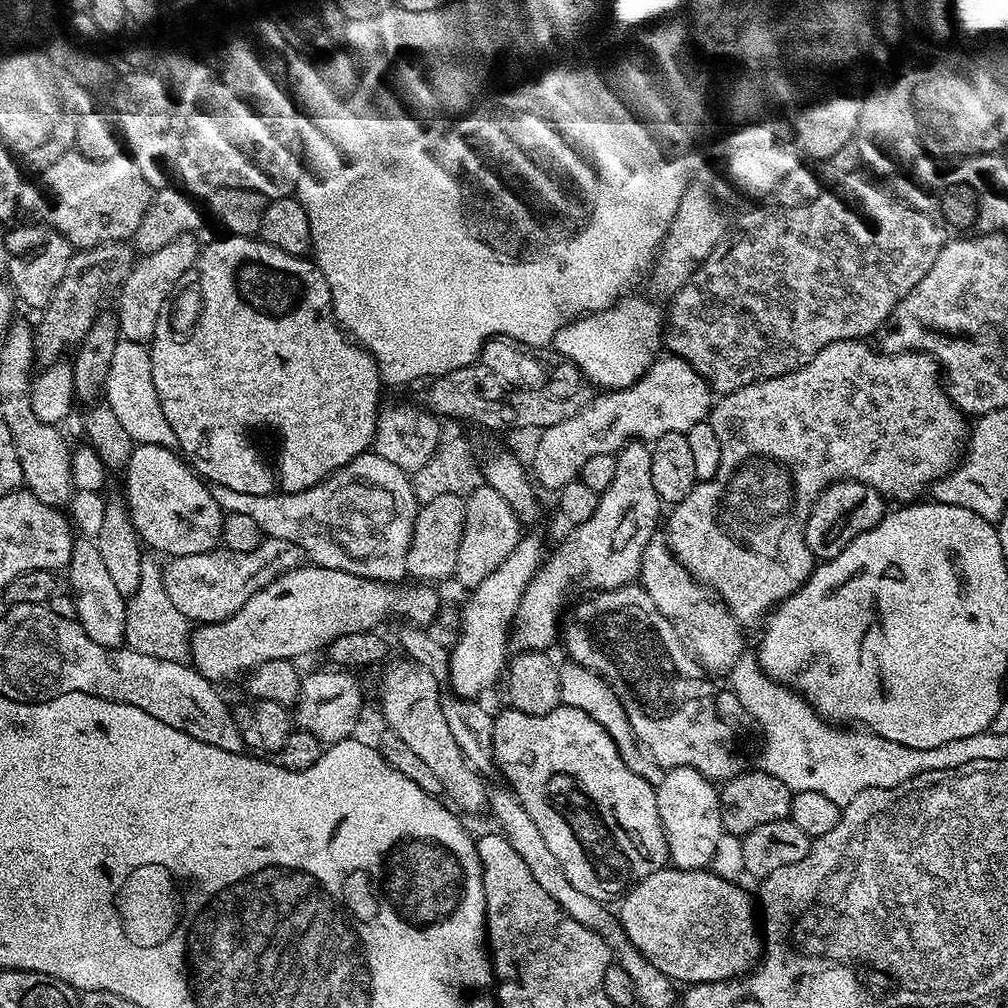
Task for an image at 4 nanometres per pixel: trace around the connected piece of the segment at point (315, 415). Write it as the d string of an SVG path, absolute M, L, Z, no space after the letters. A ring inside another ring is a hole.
M225 235L202 249L198 267L194 272L195 276L197 282L200 283L200 296L204 299L204 309L197 314L192 329L188 332L188 304L184 300L177 299L175 301L176 312L169 311L166 319L160 323L156 338L150 345L150 351L154 386L162 402L162 414L166 414L166 422L174 426L174 434L180 443L179 451L197 476L203 478L208 484L226 486L229 490L239 490L242 494L273 495L272 468L260 457L259 450L252 445L252 440L248 437L248 427L256 423L269 424L270 427L276 428L277 434L280 435L280 457L276 460L276 472L280 475L281 489L284 492L301 492L307 488L313 488L314 485L323 482L327 476L333 476L338 469L345 468L351 460L358 458L373 447L378 409L381 407L380 371L376 363L372 361L369 352L365 352L359 344L349 339L339 322L336 321L336 315L332 309L330 286L316 263L302 256L286 254L259 238Z

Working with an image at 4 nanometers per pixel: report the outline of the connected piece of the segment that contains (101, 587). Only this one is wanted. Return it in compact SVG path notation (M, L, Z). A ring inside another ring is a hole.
M84 538L73 541L71 558L66 569L71 595L74 597L75 619L88 638L100 646L118 648L125 643L127 599L111 580L103 563L99 545Z

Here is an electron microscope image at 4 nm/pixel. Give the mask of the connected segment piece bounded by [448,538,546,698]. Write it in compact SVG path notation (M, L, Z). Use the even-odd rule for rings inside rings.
M521 539L510 558L506 558L506 562L502 562L502 566L491 572L479 586L471 589L469 596L472 597L465 602L464 613L460 616L460 637L456 645L450 648L448 684L459 697L483 697L483 692L494 687L499 676L501 679L509 659L510 629L518 610L518 602L545 559L546 548L544 550L538 541Z

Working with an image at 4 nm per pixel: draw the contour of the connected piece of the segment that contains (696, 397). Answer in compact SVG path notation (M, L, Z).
M668 354L665 357L665 360L664 357L657 359L638 383L595 395L578 414L539 433L540 441L532 452L530 472L541 489L566 487L581 475L588 460L596 460L599 456L615 457L629 441L654 442L662 438L662 434L687 434L690 426L709 419L714 403L710 386L696 373L694 366L680 356Z

